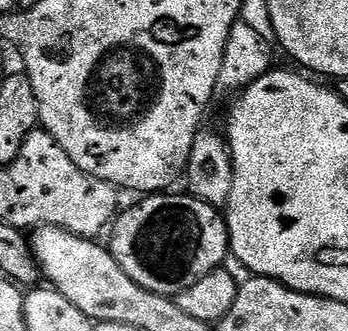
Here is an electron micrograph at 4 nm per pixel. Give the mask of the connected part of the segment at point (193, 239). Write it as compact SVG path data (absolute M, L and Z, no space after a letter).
M175 192L152 193L136 200L139 202L132 209L124 208L110 230L112 233L109 242L111 253L125 271L125 275L133 279L133 283L172 299L185 291L185 287L193 287L193 283L198 283L203 276L209 275L209 271L220 268L226 262L231 248L231 234L227 231L224 214L200 197L192 197L190 192Z

